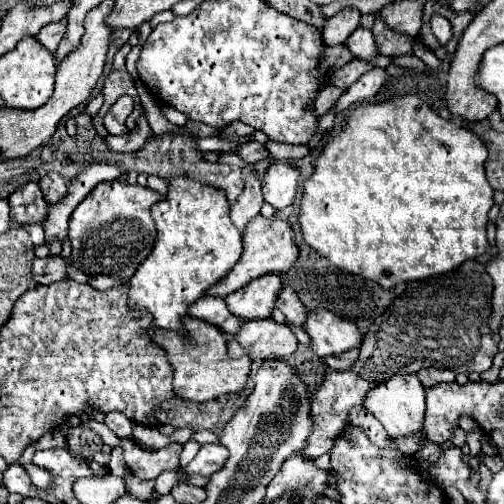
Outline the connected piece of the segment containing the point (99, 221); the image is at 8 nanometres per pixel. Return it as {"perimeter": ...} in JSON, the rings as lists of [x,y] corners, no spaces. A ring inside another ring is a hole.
{"perimeter":[[[117,180],[97,184],[69,220],[69,238],[73,246],[71,266],[91,276],[111,274],[129,280],[153,250],[157,228],[151,218],[151,206],[159,200],[159,192],[139,184],[119,184]]]}

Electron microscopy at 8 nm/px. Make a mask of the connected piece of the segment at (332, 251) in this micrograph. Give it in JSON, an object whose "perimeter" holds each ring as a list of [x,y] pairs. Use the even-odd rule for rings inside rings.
{"perimeter":[[[395,96],[379,104],[363,104],[349,114],[347,126],[339,132],[339,136],[335,136],[325,146],[323,154],[315,162],[315,172],[305,180],[305,192],[301,198],[301,214],[299,214],[303,238],[313,250],[325,256],[339,270],[349,274],[359,274],[367,280],[377,282],[383,288],[393,288],[399,282],[413,282],[453,272],[465,260],[475,260],[477,256],[485,254],[491,248],[487,242],[487,212],[495,202],[493,202],[493,188],[485,178],[485,168],[483,168],[485,160],[487,160],[487,148],[479,136],[475,136],[471,130],[463,126],[443,120],[417,96]]]}

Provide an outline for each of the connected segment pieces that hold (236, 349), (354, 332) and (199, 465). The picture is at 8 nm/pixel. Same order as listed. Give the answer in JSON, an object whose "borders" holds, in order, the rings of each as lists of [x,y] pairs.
{"borders":[[[[273,318],[247,320],[241,332],[229,340],[229,354],[251,356],[255,364],[265,358],[287,358],[297,350],[297,338],[289,324],[279,324]]],[[[325,308],[309,312],[305,330],[313,340],[311,350],[321,358],[361,348],[363,342],[363,332],[357,324],[343,320]]],[[[203,444],[199,454],[183,468],[183,472],[211,476],[221,468],[221,464],[225,464],[225,460],[227,460],[227,452],[225,448],[221,448],[221,444]]]]}

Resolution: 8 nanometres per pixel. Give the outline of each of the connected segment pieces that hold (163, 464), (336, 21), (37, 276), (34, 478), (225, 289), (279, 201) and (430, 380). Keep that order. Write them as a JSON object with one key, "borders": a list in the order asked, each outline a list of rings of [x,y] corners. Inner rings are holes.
{"borders":[[[[97,420],[81,422],[81,426],[87,430],[93,430],[101,438],[104,445],[111,449],[123,448],[123,456],[125,456],[125,462],[127,462],[131,474],[141,478],[141,480],[153,480],[163,470],[177,470],[179,468],[181,444],[177,444],[177,442],[171,442],[159,450],[147,450],[129,438],[119,438],[106,424],[101,424]]],[[[343,8],[339,14],[329,18],[323,28],[327,46],[345,44],[349,34],[359,28],[359,18],[361,18],[361,12],[357,8]]],[[[61,254],[59,256],[47,256],[47,258],[35,258],[33,262],[33,280],[37,284],[53,284],[67,280],[67,270],[69,270],[69,260],[65,260]]],[[[29,462],[27,464],[27,474],[29,474],[29,478],[31,478],[31,482],[35,484],[35,488],[47,488],[47,484],[51,484],[51,480],[49,480],[49,472],[45,470],[45,468],[39,468],[37,464],[33,464],[33,462]]],[[[257,214],[249,222],[249,228],[243,234],[241,260],[233,266],[233,272],[229,272],[229,276],[225,280],[221,280],[221,284],[217,284],[217,288],[213,288],[213,292],[207,292],[207,294],[225,298],[227,294],[243,288],[247,282],[251,282],[251,280],[255,280],[263,274],[269,274],[269,272],[283,274],[283,272],[287,272],[295,264],[297,258],[299,258],[299,248],[293,240],[293,230],[291,230],[289,220],[283,220],[277,214],[273,214],[271,218],[265,218],[265,216]]],[[[275,162],[273,166],[269,166],[261,180],[265,202],[269,202],[275,210],[283,210],[291,206],[297,196],[299,178],[301,178],[301,170],[287,162]]],[[[423,368],[421,372],[417,372],[417,376],[425,384],[425,388],[431,388],[433,384],[439,384],[443,380],[455,380],[455,372],[447,368]]]]}

